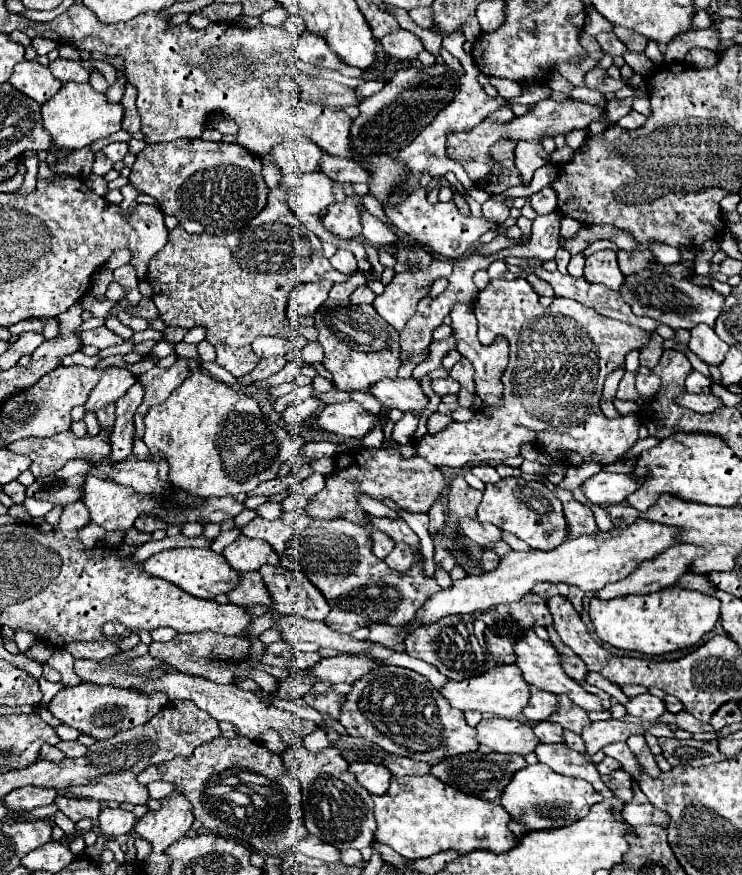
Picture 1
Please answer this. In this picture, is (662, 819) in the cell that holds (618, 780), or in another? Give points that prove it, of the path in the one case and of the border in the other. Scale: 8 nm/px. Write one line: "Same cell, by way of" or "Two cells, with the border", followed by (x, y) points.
Two cells, with the border (626, 804), (630, 803), (633, 800), (633, 785), (635, 783)

